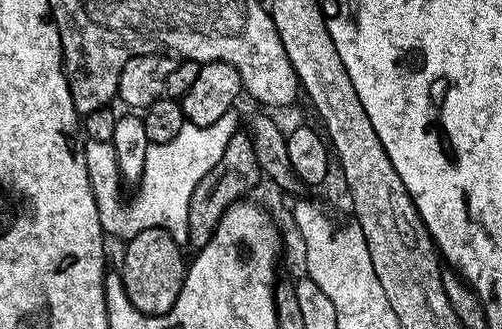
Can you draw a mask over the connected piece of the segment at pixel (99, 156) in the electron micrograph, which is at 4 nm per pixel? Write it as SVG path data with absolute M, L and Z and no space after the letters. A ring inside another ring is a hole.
M237 109L224 112L216 124L207 126L191 126L180 128L180 136L168 140L168 144L152 144L144 156L144 172L137 179L138 191L134 199L125 206L118 202L118 161L113 145L108 142L85 143L86 163L88 164L88 180L92 184L92 192L98 201L100 224L103 231L111 239L135 238L148 228L160 228L168 232L180 244L188 239L188 204L192 204L192 192L196 192L196 184L216 168L216 160L224 156L224 148L228 148L228 140L239 133Z

